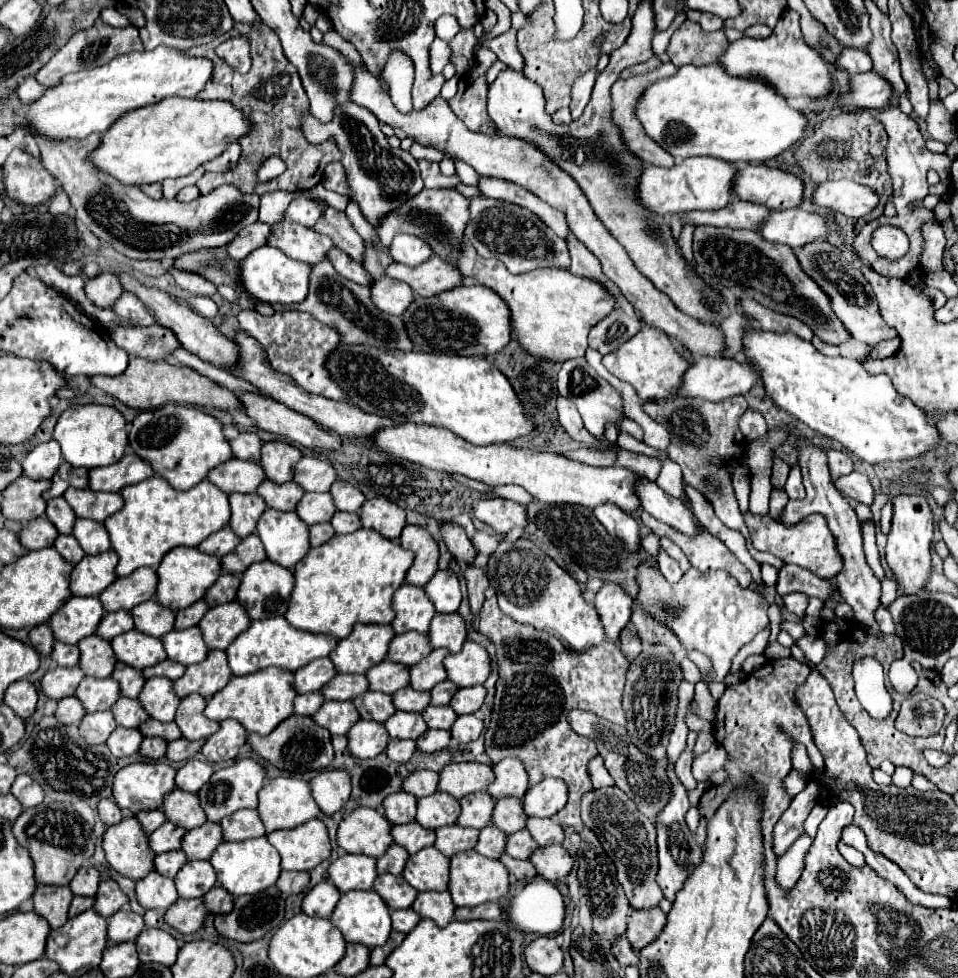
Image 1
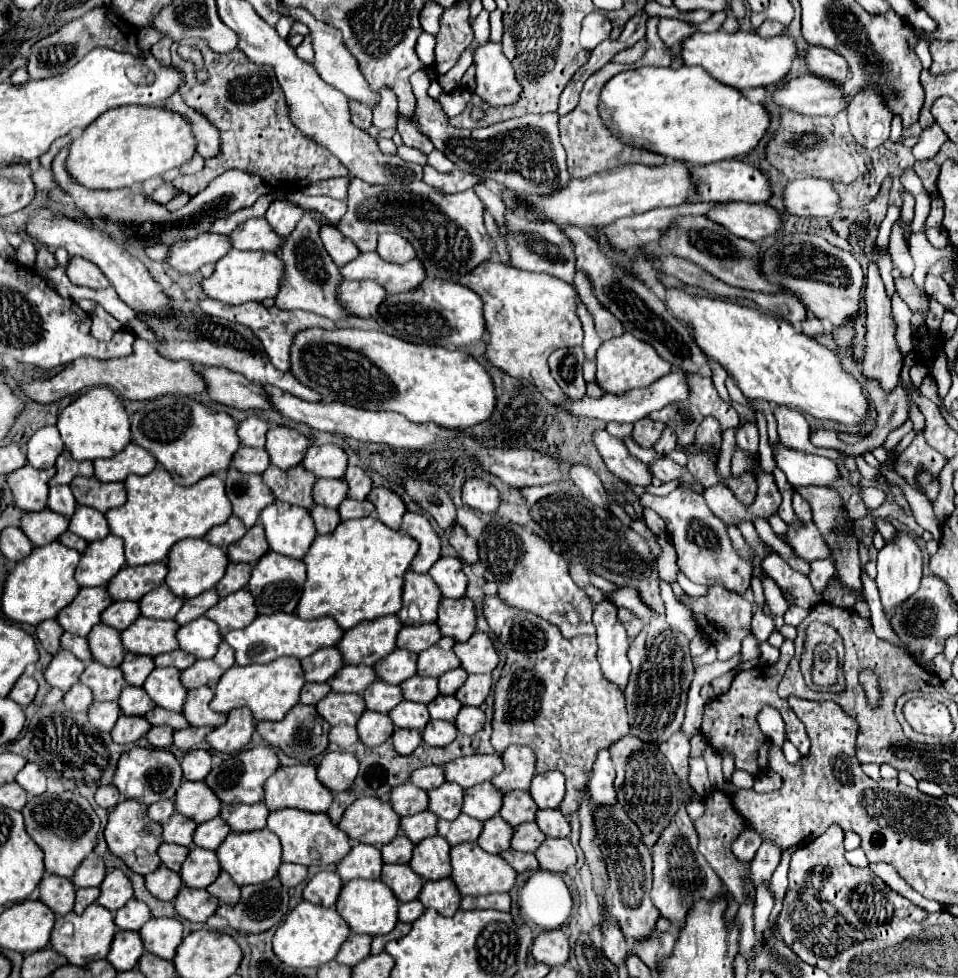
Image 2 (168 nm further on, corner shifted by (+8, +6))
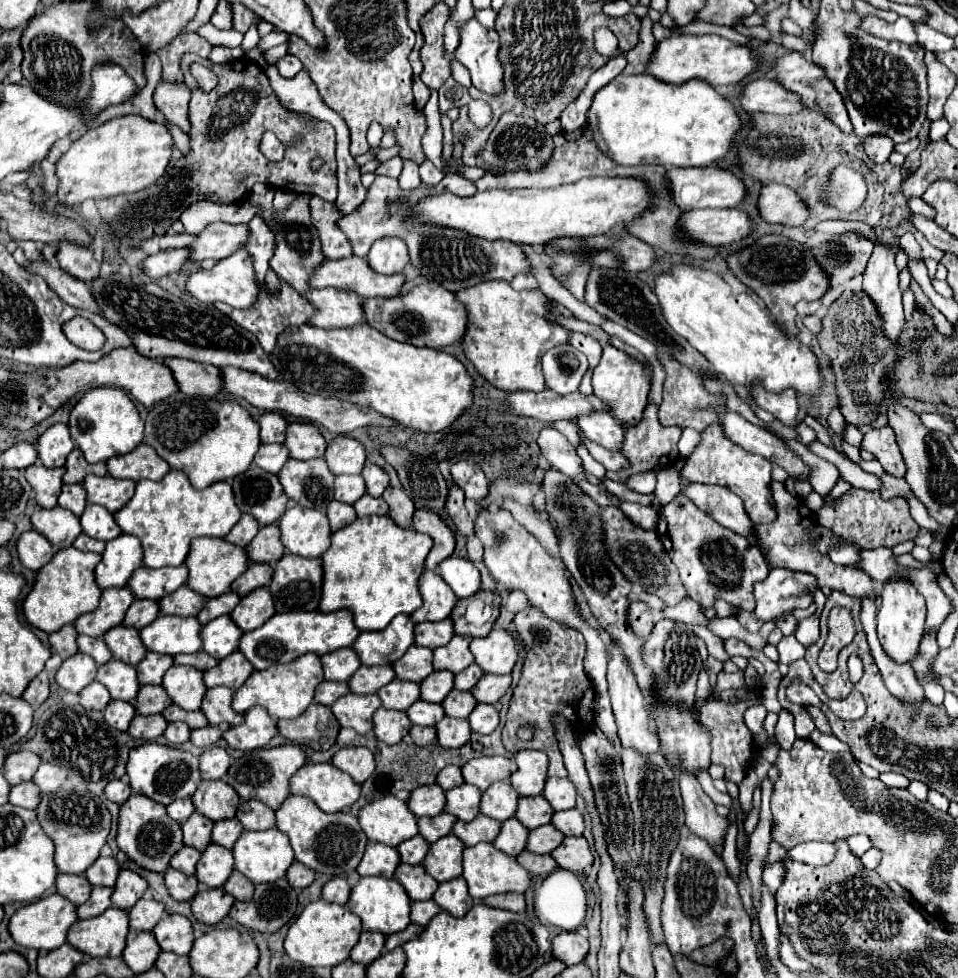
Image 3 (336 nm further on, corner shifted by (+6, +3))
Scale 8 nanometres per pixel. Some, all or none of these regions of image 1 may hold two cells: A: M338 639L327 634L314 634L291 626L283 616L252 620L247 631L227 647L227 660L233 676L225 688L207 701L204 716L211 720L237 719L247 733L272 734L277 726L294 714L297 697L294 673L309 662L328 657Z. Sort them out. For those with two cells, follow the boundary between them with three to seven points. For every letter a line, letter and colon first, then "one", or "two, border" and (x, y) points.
A: two, border (294, 672), (277, 665), (268, 665), (255, 672), (233, 675)

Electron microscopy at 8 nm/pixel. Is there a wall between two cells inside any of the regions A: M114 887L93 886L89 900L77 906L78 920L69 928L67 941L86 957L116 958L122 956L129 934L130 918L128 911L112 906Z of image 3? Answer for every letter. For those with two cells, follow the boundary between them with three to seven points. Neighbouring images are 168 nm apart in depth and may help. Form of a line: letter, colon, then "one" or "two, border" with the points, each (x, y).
A: two, border (112, 906), (109, 906), (96, 916), (78, 920)

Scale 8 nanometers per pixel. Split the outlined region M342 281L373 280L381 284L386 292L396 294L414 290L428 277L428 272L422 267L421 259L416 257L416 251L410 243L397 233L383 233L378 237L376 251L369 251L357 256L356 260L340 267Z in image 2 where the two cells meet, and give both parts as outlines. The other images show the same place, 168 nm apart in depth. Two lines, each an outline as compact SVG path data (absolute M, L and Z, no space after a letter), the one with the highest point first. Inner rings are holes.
M383 233L376 244L377 255L392 264L405 264L416 258L416 251L410 243L397 233Z
M376 251L359 254L356 260L342 265L340 272L342 281L377 281L389 295L414 290L428 277L418 257L405 264L392 264L382 260Z

